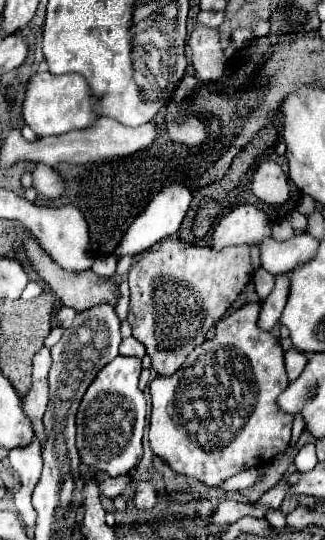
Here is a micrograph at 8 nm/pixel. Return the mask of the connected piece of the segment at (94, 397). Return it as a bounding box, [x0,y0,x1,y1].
[76,357,146,477]

